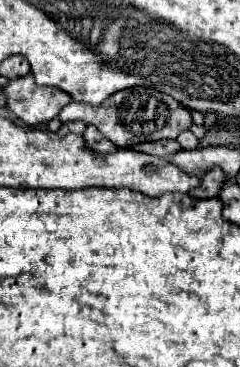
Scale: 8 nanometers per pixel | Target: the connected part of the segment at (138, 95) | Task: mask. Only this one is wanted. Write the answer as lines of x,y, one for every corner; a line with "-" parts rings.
127,88
111,94
103,104
91,106
83,102
71,102
59,112
61,122
69,120
83,120
85,124
93,124
105,138
109,138
119,148
139,144
145,140
167,140
177,138
185,128
191,126
191,114
181,104
175,102
165,92
155,88

